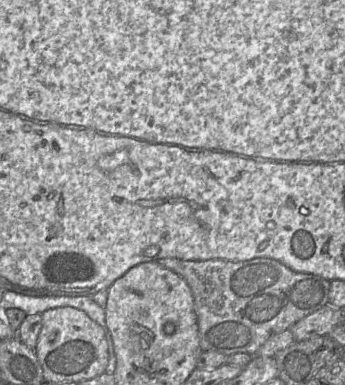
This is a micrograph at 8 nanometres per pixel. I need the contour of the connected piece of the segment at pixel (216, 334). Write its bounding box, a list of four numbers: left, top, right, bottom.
[157,257,329,356]

